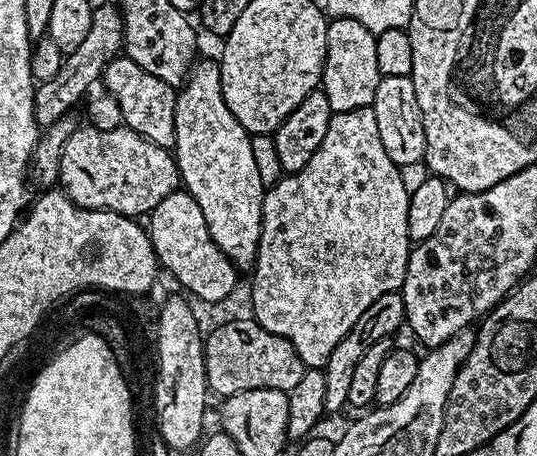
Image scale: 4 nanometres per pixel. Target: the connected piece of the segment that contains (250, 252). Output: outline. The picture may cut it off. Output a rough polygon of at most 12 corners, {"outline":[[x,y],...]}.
{"outline":[[195,59],[172,155],[212,242],[253,269],[264,186],[251,133]]}

